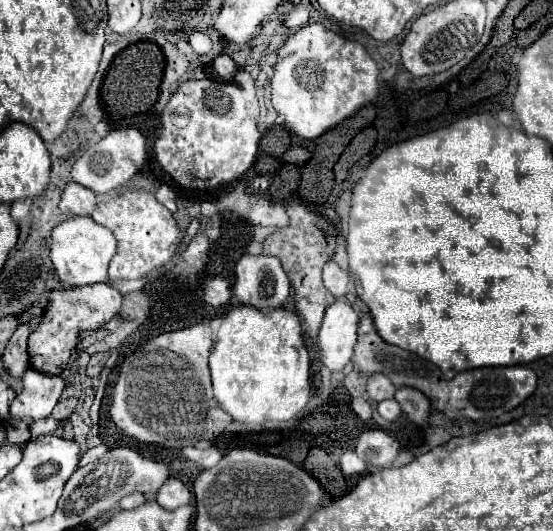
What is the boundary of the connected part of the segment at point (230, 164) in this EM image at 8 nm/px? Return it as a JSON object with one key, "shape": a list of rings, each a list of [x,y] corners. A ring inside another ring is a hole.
{"shape":[[[189,79],[179,85],[173,93],[171,101],[167,103],[161,125],[155,131],[153,151],[157,163],[185,189],[191,191],[215,191],[221,185],[227,185],[239,179],[257,159],[261,133],[257,131],[257,117],[259,117],[259,101],[255,95],[253,79],[245,81],[245,87],[235,83],[219,83],[211,79]]]}

